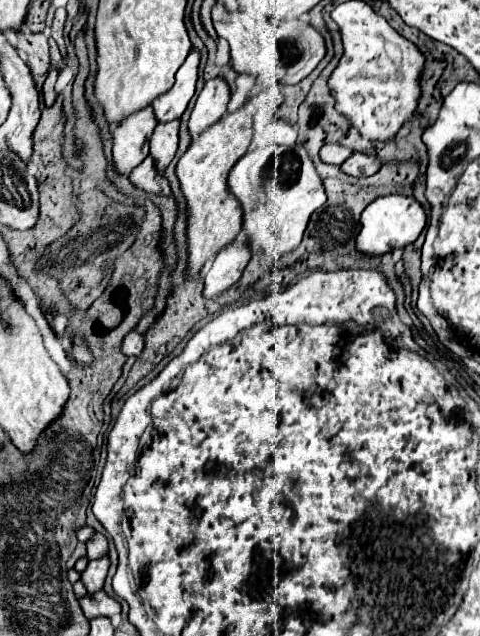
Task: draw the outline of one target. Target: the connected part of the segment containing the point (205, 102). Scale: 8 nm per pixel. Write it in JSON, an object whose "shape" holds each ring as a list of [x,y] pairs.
{"shape":[[[223,77],[209,79],[195,103],[195,109],[189,119],[189,133],[195,139],[203,129],[213,125],[227,111],[227,103],[231,101],[231,89]]]}

